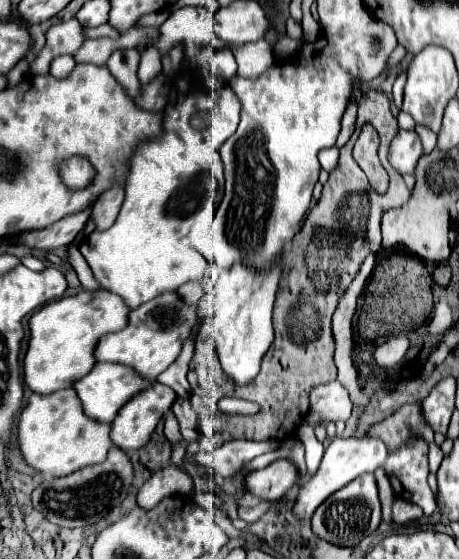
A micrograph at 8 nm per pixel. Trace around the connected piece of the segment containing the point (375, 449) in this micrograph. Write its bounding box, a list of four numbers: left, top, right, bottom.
[294,436,384,518]

